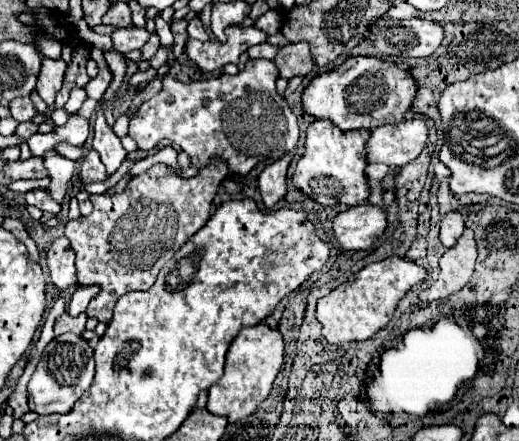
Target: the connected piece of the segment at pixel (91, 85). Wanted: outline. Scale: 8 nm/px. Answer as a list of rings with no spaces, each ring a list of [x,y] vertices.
[[[92,50],[92,58],[96,60],[100,72],[98,76],[92,78],[88,84],[86,84],[86,92],[88,92],[88,98],[94,98],[94,100],[100,100],[106,92],[106,88],[110,86],[112,81],[112,73],[108,67],[108,64],[104,58],[104,54],[100,50]]]

